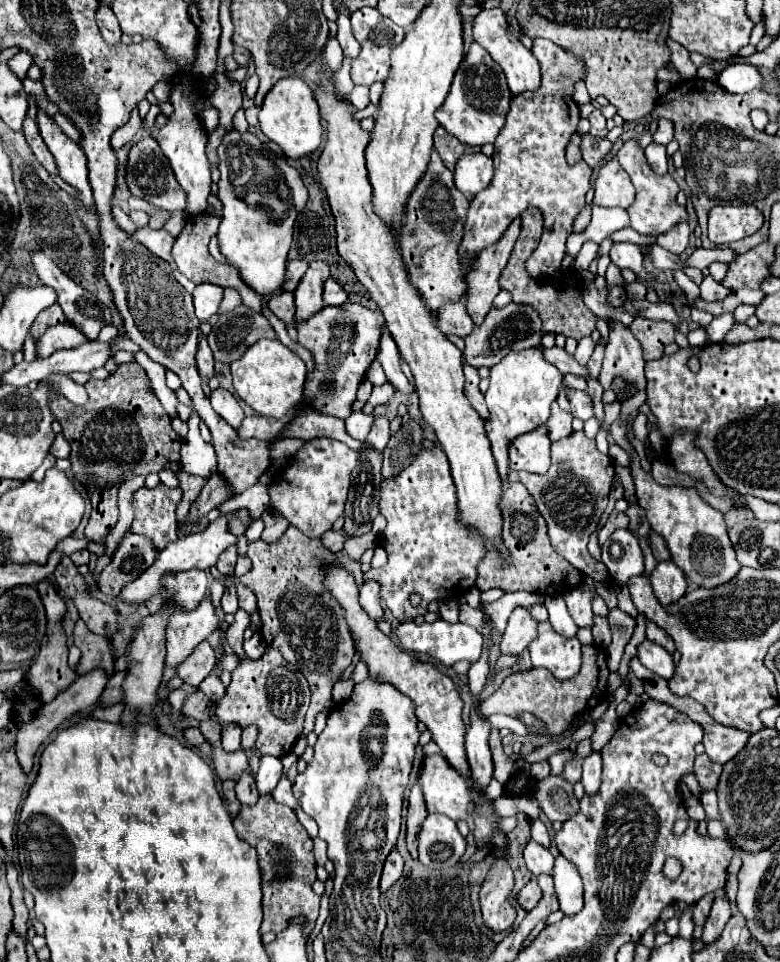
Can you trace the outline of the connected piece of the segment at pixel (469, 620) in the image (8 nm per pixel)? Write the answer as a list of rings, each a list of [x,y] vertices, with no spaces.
[[[461,604],[459,606],[459,620],[463,622],[463,624],[469,624],[469,626],[473,626],[473,628],[479,628],[479,626],[483,626],[485,624],[485,614],[477,608],[471,608],[469,604]]]

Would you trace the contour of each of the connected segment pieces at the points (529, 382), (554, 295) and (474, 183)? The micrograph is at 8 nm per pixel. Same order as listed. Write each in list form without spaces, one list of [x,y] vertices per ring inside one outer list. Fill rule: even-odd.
[[[529,348],[521,352],[507,354],[499,364],[491,368],[491,384],[485,392],[485,402],[491,412],[491,422],[485,424],[487,438],[491,442],[493,456],[497,460],[497,470],[503,478],[507,478],[507,446],[515,436],[531,432],[543,426],[549,418],[551,404],[557,400],[563,374],[549,364],[539,348]]]
[[[525,210],[523,216],[523,226],[521,226],[521,234],[513,246],[511,258],[507,262],[507,266],[503,268],[503,274],[499,276],[499,286],[501,290],[509,290],[513,294],[513,302],[515,304],[529,304],[535,306],[535,310],[539,310],[541,322],[543,322],[543,334],[565,334],[565,336],[573,336],[575,340],[581,340],[585,336],[591,336],[591,332],[597,328],[597,316],[585,306],[581,296],[575,296],[575,290],[579,288],[579,280],[575,272],[567,272],[561,274],[561,282],[543,282],[537,278],[531,278],[525,270],[525,262],[527,258],[533,254],[533,250],[537,248],[539,240],[541,240],[541,232],[543,232],[543,214],[541,210]]]
[[[483,152],[463,154],[453,170],[453,182],[467,198],[485,190],[493,178],[493,160]]]

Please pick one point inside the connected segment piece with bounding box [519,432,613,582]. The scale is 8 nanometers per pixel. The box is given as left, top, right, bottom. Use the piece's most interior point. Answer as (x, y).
(571, 497)

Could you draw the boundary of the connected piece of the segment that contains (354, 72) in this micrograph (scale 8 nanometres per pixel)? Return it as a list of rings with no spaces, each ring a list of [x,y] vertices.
[[[361,8],[361,10],[353,12],[351,14],[351,26],[353,26],[355,38],[361,44],[361,54],[351,66],[351,80],[355,84],[363,84],[363,86],[383,82],[389,76],[389,68],[391,68],[389,54],[403,40],[405,30],[401,26],[397,26],[395,22],[391,22],[389,18],[385,18],[383,14],[379,14],[377,8]]]

